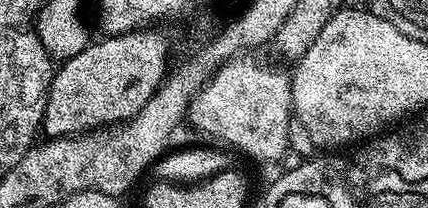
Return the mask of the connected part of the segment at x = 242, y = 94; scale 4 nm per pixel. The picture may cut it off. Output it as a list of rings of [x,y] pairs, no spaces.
[[[247,51],[241,57],[233,57],[223,62],[215,69],[210,80],[198,90],[194,100],[190,102],[188,114],[189,124],[194,124],[202,133],[210,137],[219,137],[227,141],[234,149],[247,153],[254,161],[279,161],[285,158],[290,144],[288,143],[288,127],[292,120],[292,106],[290,104],[289,72],[281,73],[273,69],[262,57],[254,57],[253,52]]]

